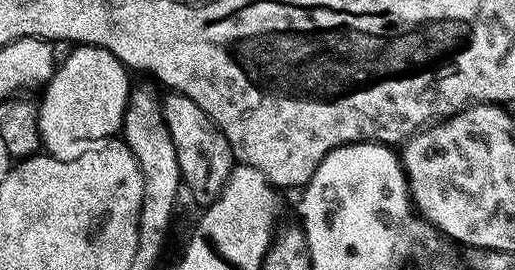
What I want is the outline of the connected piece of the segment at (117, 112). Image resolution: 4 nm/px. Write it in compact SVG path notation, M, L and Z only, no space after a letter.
M83 44L72 49L73 53L66 58L65 61L60 61L59 67L54 71L48 83L44 85L41 100L39 99L39 107L37 110L37 121L39 122L39 130L41 131L41 146L48 155L59 158L60 160L74 160L83 155L81 148L84 144L93 144L89 146L97 146L102 142L108 141L110 138L116 137L122 131L125 123L125 108L129 105L129 94L131 91L131 83L129 84L130 73L127 71L124 64L119 58L115 58L115 54L108 52L106 48L97 48L94 44Z

